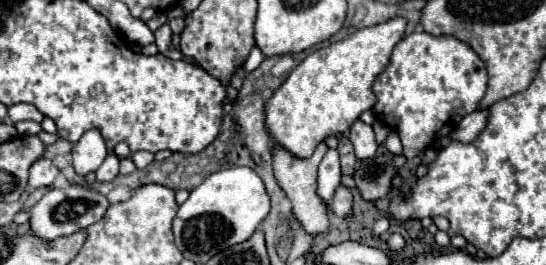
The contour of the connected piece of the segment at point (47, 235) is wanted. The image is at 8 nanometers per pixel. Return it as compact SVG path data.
M72 185L72 187L64 187L64 189L50 189L32 209L30 213L30 223L32 223L32 231L46 239L52 241L56 237L62 235L72 235L80 229L90 227L92 223L100 221L108 209L108 199L94 191L92 187L80 187L80 185Z

